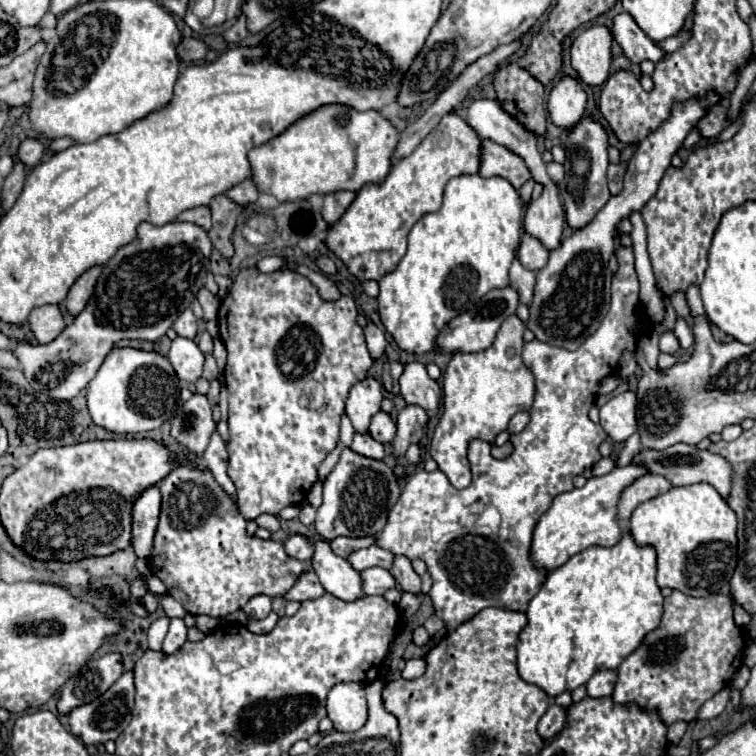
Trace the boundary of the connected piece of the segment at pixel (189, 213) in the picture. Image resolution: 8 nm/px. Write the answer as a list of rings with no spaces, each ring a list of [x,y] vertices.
[[[197,206],[197,208],[185,210],[183,214],[177,216],[177,220],[185,220],[185,222],[199,224],[199,226],[203,226],[205,230],[211,230],[211,226],[213,226],[213,220],[211,220],[211,208],[209,208],[209,206]]]

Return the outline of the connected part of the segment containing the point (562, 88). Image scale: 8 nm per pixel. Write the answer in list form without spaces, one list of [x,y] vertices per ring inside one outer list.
[[[561,78],[549,94],[549,116],[559,128],[573,128],[585,114],[587,94],[575,78]]]

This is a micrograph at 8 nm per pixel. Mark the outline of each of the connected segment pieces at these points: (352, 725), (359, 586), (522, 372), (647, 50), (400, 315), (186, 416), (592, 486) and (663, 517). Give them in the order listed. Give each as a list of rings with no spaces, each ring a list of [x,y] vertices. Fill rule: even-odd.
[[[339,682],[327,694],[327,716],[335,730],[355,732],[367,722],[367,700],[363,682]]]
[[[315,542],[315,554],[311,560],[319,582],[329,594],[345,602],[365,598],[361,574],[345,558],[333,554],[329,542]]]
[[[511,314],[497,332],[495,342],[477,354],[453,354],[443,376],[443,412],[439,416],[433,440],[431,458],[445,472],[455,488],[465,488],[471,482],[471,470],[467,462],[467,444],[473,438],[495,442],[497,434],[507,430],[513,414],[529,410],[535,394],[535,378],[521,360],[525,324]]]
[[[621,12],[613,18],[613,38],[615,42],[623,48],[623,54],[631,60],[631,62],[643,62],[643,60],[651,60],[651,62],[659,62],[659,58],[663,58],[663,50],[655,46],[655,42],[637,26],[637,22],[631,18],[631,14]]]
[[[457,176],[445,186],[445,198],[439,212],[425,214],[409,232],[407,254],[401,258],[393,274],[379,280],[381,292],[377,296],[379,316],[387,332],[393,336],[401,350],[411,354],[425,354],[437,348],[439,332],[463,312],[465,304],[479,302],[487,290],[503,288],[509,284],[509,266],[521,240],[523,202],[517,190],[505,178]]]
[[[193,394],[183,410],[173,418],[171,436],[197,456],[201,456],[215,432],[215,420],[211,416],[211,404],[205,396]]]
[[[627,464],[617,466],[613,472],[589,478],[583,488],[575,488],[571,492],[561,494],[555,498],[551,508],[539,518],[533,542],[531,542],[531,558],[537,566],[543,566],[545,570],[555,570],[561,564],[565,564],[573,554],[583,552],[589,546],[615,546],[621,540],[621,526],[617,518],[617,504],[627,486],[631,486],[637,478],[645,476],[649,470],[645,464]]]
[[[691,484],[671,488],[635,508],[629,518],[629,534],[637,546],[651,546],[657,552],[657,584],[659,588],[681,590],[687,596],[705,598],[711,594],[729,594],[729,580],[737,564],[737,516],[711,484]]]

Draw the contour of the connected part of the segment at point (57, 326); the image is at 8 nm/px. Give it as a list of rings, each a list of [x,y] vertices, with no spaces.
[[[47,304],[39,306],[29,314],[29,324],[39,340],[39,344],[49,344],[53,342],[63,330],[65,330],[65,320],[57,304]]]

